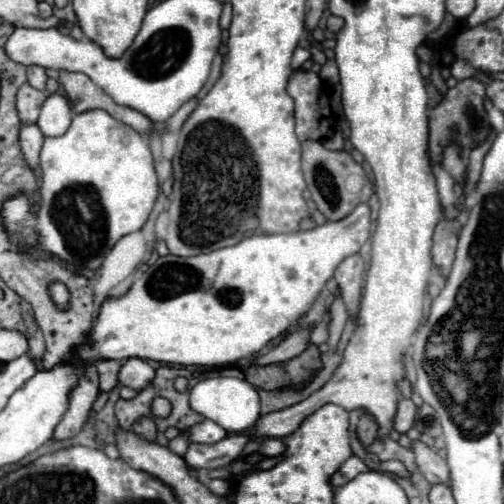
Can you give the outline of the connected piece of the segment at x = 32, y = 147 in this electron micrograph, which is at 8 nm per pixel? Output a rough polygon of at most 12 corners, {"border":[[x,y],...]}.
{"border":[[22,125],[20,147],[32,169],[38,167],[42,135],[38,125]]}

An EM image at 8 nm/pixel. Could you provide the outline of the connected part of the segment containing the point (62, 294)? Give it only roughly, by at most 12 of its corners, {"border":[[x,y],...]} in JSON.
{"border":[[62,283],[50,285],[50,295],[58,307],[68,305],[68,289]]}

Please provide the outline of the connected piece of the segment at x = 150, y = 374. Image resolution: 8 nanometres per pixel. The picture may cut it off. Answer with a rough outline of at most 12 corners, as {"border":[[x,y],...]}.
{"border":[[128,359],[118,373],[120,385],[142,391],[154,369],[144,359]]}

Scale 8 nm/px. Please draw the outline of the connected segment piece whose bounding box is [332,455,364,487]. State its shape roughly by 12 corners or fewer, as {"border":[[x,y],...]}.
{"border":[[350,457],[332,477],[334,487],[346,485],[364,471],[358,457]]}

